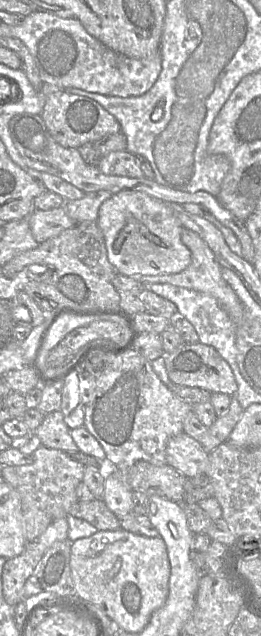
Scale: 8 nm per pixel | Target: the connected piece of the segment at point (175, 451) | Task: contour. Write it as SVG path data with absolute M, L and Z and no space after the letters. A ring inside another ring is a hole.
M186 433L171 438L166 445L167 464L187 478L205 473L209 453Z

